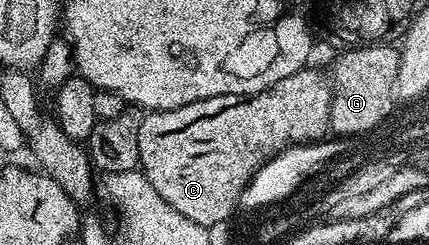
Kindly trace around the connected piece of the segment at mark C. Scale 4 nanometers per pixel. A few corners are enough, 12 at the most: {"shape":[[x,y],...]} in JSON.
{"shape":[[326,74],[147,111],[139,167],[198,225],[323,139]]}

